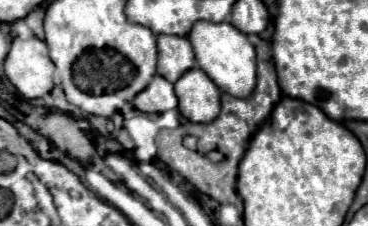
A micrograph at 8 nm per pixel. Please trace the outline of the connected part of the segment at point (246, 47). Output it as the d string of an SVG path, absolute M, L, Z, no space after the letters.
M197 21L187 35L187 39L193 45L195 59L207 75L211 75L211 81L225 93L233 97L247 97L255 89L257 68L256 51L247 39L245 33L235 29L231 23L211 23L211 21Z

